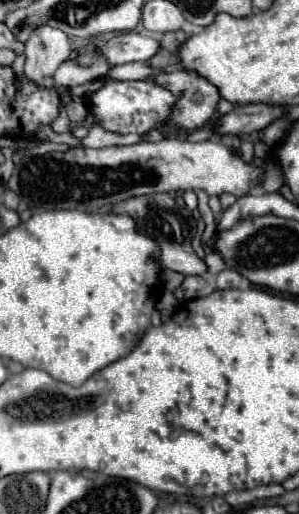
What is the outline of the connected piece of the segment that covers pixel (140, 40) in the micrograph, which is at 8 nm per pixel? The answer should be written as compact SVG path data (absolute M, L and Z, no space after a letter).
M134 31L120 33L100 47L100 57L110 65L122 65L132 61L148 61L158 51L158 41L154 37L144 37Z

